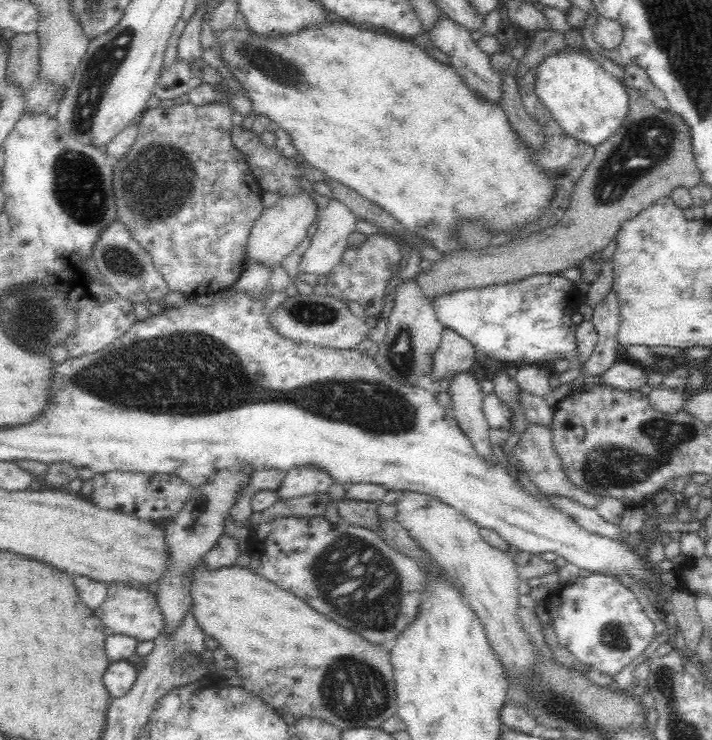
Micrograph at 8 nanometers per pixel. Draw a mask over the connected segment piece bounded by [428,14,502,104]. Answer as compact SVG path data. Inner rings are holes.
M443 14L436 28L428 33L433 41L433 46L440 48L442 52L450 56L448 64L457 72L465 85L482 100L499 104L500 98L502 98L500 72L492 67L490 55L478 48L476 41L472 39L471 32L466 27L454 23Z

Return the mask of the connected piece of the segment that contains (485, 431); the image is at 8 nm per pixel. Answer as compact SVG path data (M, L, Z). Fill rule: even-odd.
M471 370L456 372L449 378L450 386L446 392L452 399L450 408L460 429L474 445L478 456L490 463L498 463L490 448L489 425L483 413L485 395L479 381Z

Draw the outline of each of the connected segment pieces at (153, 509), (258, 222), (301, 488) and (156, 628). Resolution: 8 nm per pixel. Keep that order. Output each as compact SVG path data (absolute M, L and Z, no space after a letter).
M110 471L93 476L91 481L94 484L94 490L90 498L98 508L134 515L144 521L174 518L180 512L184 503L190 500L191 488L184 482L184 479L173 474Z
M303 190L295 195L280 197L274 206L265 208L255 220L246 244L248 259L272 268L280 265L282 260L313 230L317 220L316 210L318 206L314 203L314 199Z
M314 465L292 467L286 474L281 486L276 490L279 500L288 500L308 494L328 493L334 484L328 471Z
M111 582L104 602L94 611L108 633L124 634L139 641L147 641L153 640L164 631L162 611L158 606L156 595L148 590L148 585Z

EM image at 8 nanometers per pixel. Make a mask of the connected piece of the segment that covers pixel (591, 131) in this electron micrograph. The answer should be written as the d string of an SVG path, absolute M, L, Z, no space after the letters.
M560 50L538 62L536 69L534 91L566 134L596 147L624 122L628 112L625 84L604 71L589 56L573 50Z

